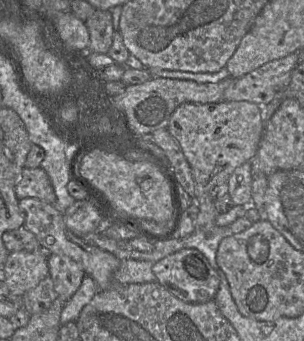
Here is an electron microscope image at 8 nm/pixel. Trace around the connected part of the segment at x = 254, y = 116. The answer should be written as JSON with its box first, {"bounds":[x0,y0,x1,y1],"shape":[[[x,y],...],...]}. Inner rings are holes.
{"bounds":[167,101,264,232],"shape":[[[248,101],[183,103],[171,114],[167,130],[178,142],[192,170],[199,206],[196,229],[213,232],[218,213],[210,191],[216,185],[228,183],[234,170],[256,155],[264,131],[264,109]]]}

